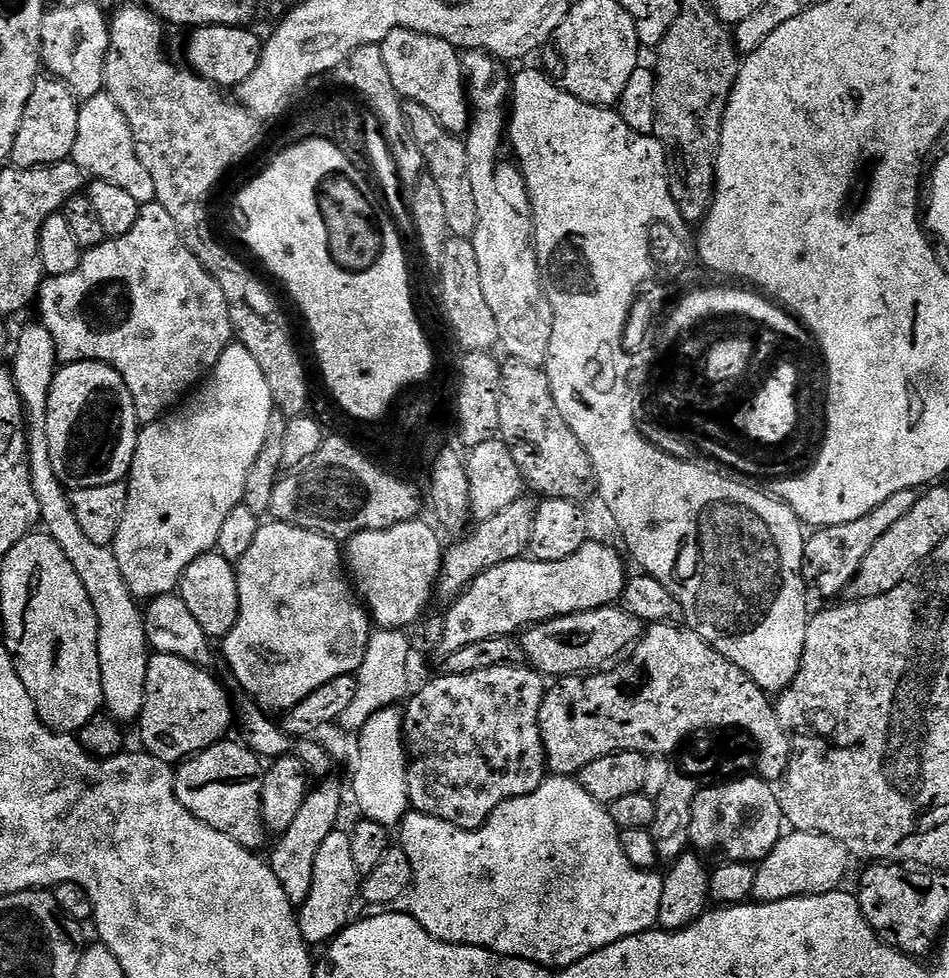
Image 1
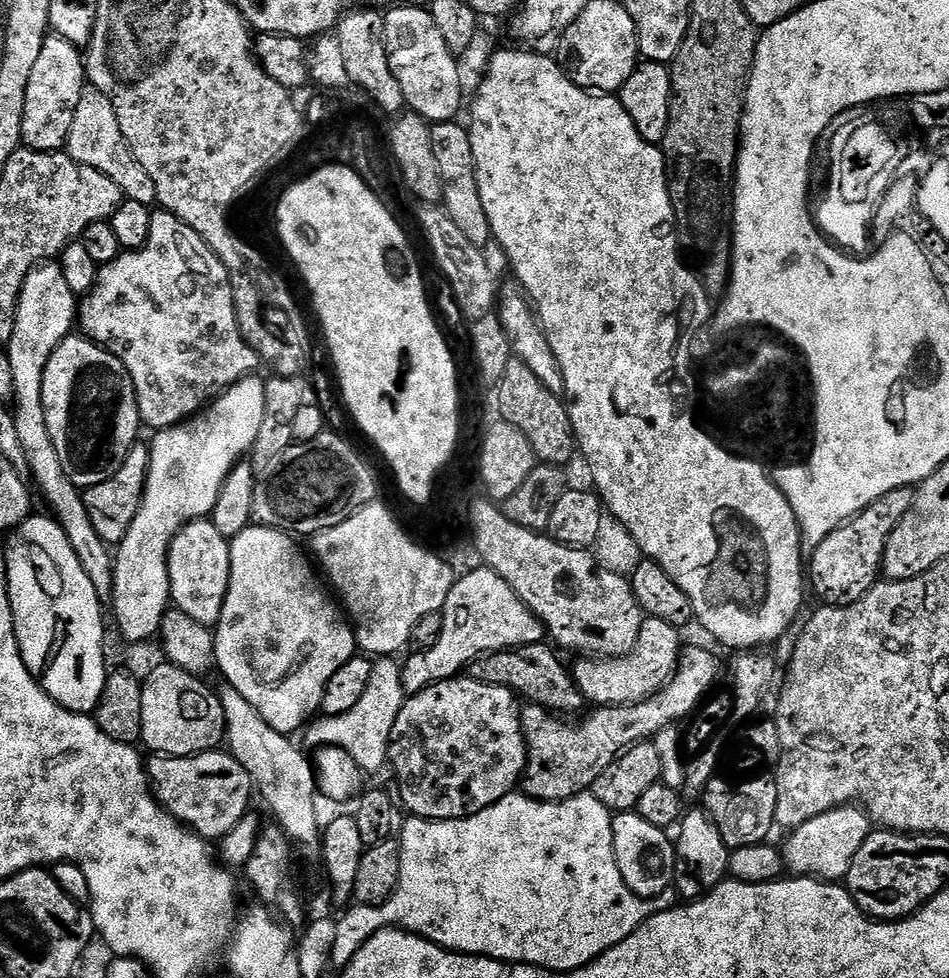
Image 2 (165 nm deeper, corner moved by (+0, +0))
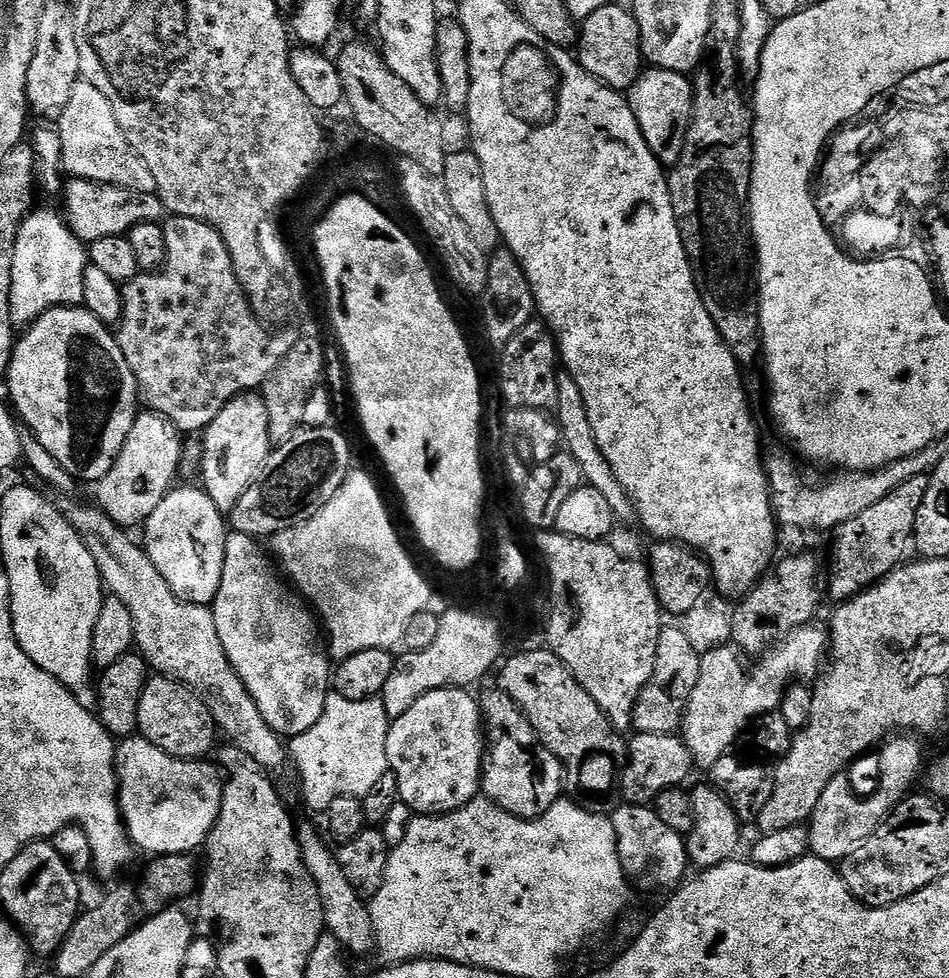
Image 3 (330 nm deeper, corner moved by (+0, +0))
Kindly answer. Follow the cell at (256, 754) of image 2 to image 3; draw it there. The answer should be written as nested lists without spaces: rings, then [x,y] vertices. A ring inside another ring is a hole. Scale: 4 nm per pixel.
[[[302,823],[299,825],[300,853],[310,878],[314,878],[318,886],[318,898],[322,898],[324,927],[327,935],[333,936],[345,953],[353,952],[356,956],[364,956],[376,948],[376,935],[372,916],[368,913],[368,904],[365,897],[358,895],[354,886],[350,886],[346,874],[342,874],[342,866],[338,866],[336,852],[324,845],[325,837],[321,836],[310,825]]]

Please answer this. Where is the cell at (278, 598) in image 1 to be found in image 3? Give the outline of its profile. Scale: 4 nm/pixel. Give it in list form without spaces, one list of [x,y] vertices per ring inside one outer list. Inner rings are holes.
[[[241,532],[229,535],[222,566],[222,582],[210,607],[214,614],[214,626],[218,626],[218,638],[222,638],[222,650],[226,650],[230,666],[246,686],[250,698],[254,698],[262,718],[277,736],[293,738],[310,730],[322,716],[330,693],[330,656],[313,609],[303,596],[289,587],[273,557],[265,549],[264,553],[256,544],[259,543],[253,537]]]

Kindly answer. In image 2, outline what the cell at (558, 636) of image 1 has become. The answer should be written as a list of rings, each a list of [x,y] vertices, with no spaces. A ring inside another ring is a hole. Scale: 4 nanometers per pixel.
[[[649,616],[638,634],[638,642],[625,656],[580,658],[576,665],[571,665],[570,671],[589,705],[617,708],[623,704],[637,704],[660,691],[680,665],[681,651],[681,629],[670,626],[670,622],[662,622],[662,618]]]

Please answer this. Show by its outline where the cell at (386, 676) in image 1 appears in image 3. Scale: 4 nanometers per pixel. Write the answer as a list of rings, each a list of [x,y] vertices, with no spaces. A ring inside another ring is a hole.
[[[335,692],[329,693],[321,718],[308,731],[293,737],[288,744],[288,752],[300,770],[302,796],[307,806],[320,814],[325,813],[336,798],[354,797],[363,799],[370,788],[388,772],[386,758],[386,738],[390,721],[386,714],[383,699],[350,700],[344,699]]]

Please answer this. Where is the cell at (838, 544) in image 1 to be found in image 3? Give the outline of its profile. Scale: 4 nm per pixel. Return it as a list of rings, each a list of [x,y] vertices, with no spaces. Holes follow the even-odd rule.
[[[919,476],[918,478],[910,478],[910,482],[905,482],[903,486],[898,486],[898,490],[894,490],[894,494],[886,494],[886,498],[882,498],[882,502],[876,503],[874,506],[870,506],[869,509],[863,511],[862,514],[858,514],[858,518],[850,518],[850,522],[842,522],[831,533],[830,539],[832,539],[832,565],[827,565],[826,568],[826,592],[836,599],[836,602],[843,602],[851,600],[853,596],[860,595],[861,592],[872,587],[873,584],[880,583],[884,577],[889,576],[890,573],[896,571],[905,563],[908,548],[910,552],[910,545],[913,543],[916,534],[916,515],[918,514],[918,506],[922,506],[922,498],[926,498],[926,490],[928,489],[928,476]]]

